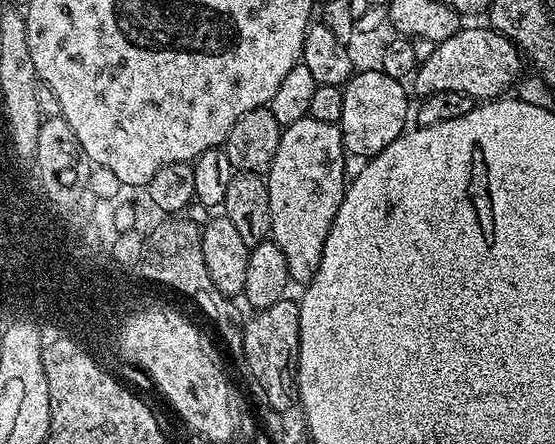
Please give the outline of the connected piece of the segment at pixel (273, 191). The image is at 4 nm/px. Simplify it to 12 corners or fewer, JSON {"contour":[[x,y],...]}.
{"contour":[[282,128],[270,238],[306,285],[343,200],[343,135]]}

